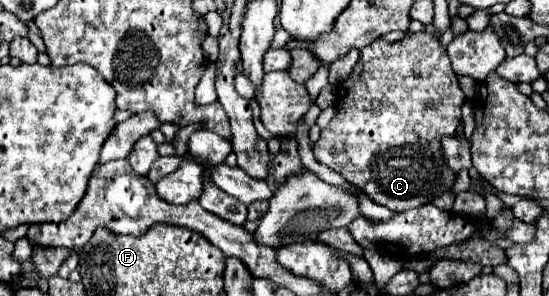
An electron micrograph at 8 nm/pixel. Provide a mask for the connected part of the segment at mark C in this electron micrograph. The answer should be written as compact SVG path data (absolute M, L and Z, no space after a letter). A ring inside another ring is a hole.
M420 32L420 34L410 34L400 42L386 42L386 40L374 40L372 44L368 44L366 48L360 50L360 60L354 66L352 74L338 86L336 90L336 116L330 120L330 124L320 132L320 140L314 144L314 156L320 164L336 170L338 174L342 174L346 178L346 182L350 182L352 186L358 186L362 192L366 192L368 198L372 198L376 204L382 204L394 212L404 212L410 208L418 208L424 206L428 202L432 202L436 196L448 194L452 192L454 186L454 174L450 172L450 168L446 166L446 162L442 162L442 150L440 150L440 138L442 136L452 136L460 124L462 118L462 104L466 100L464 92L458 86L458 76L454 74L454 70L450 68L450 58L446 48L440 44L438 38L434 38L428 32Z

